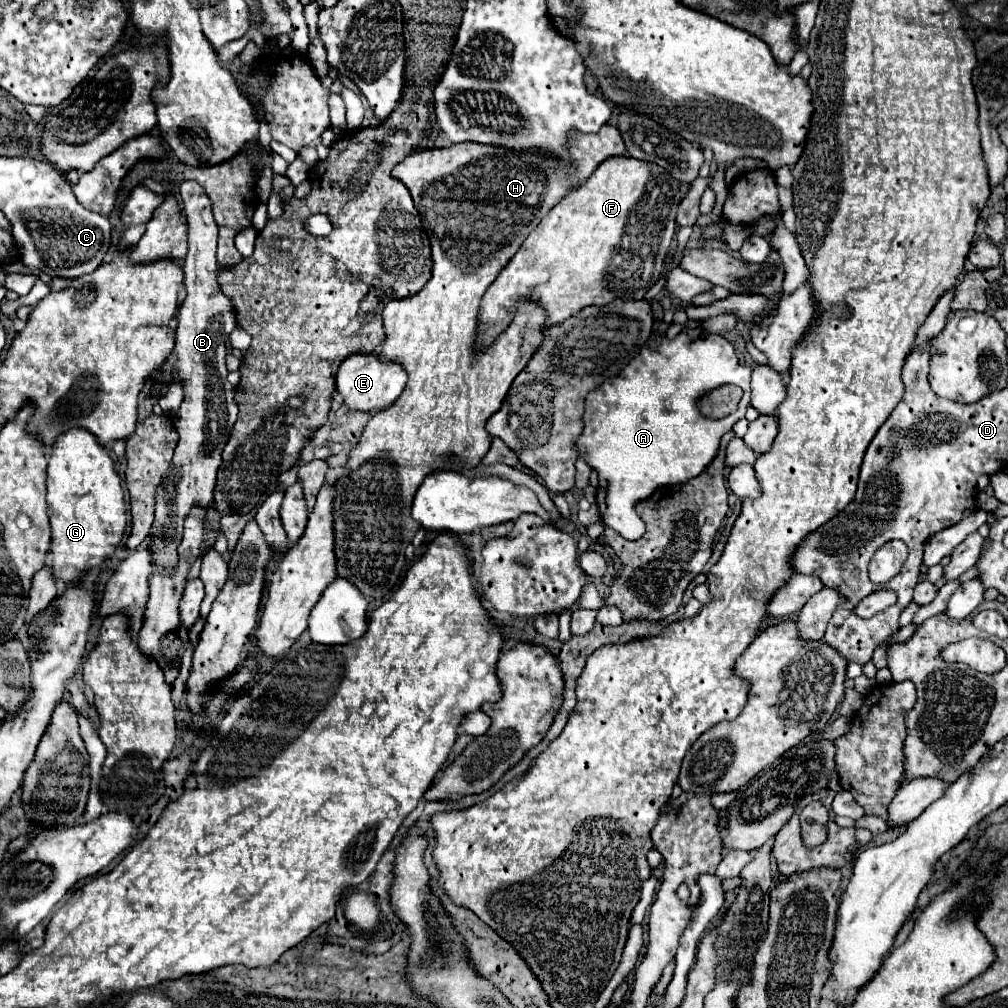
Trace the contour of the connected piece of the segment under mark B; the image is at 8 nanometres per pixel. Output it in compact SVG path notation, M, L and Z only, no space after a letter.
M184 181L180 195L188 221L188 253L182 267L186 299L178 313L176 367L178 375L184 379L186 395L174 417L180 441L174 449L172 465L168 473L162 475L162 481L154 495L156 509L148 549L152 553L152 565L156 569L174 569L178 565L178 545L182 541L184 519L192 507L210 507L216 485L216 471L220 467L220 455L238 417L234 387L226 379L228 369L224 361L226 341L228 335L236 329L236 319L230 299L218 285L218 225L210 213L210 199L196 181Z

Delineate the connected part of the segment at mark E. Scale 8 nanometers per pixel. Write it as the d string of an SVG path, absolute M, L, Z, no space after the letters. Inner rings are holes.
M358 353L358 357L348 357L342 361L336 373L336 393L340 393L344 405L350 411L364 411L364 413L378 413L382 409L388 409L394 399L402 393L406 385L406 371L400 365L382 365L378 357Z

